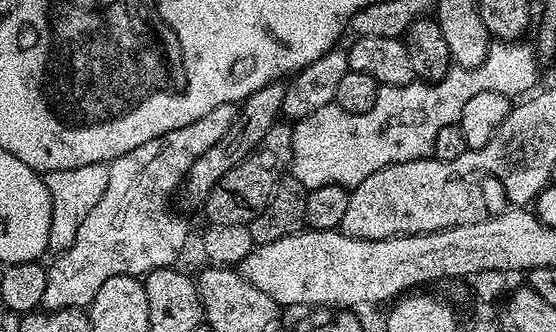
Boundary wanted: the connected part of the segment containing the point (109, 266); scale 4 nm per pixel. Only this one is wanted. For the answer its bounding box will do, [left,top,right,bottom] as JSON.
[42,105,235,312]

